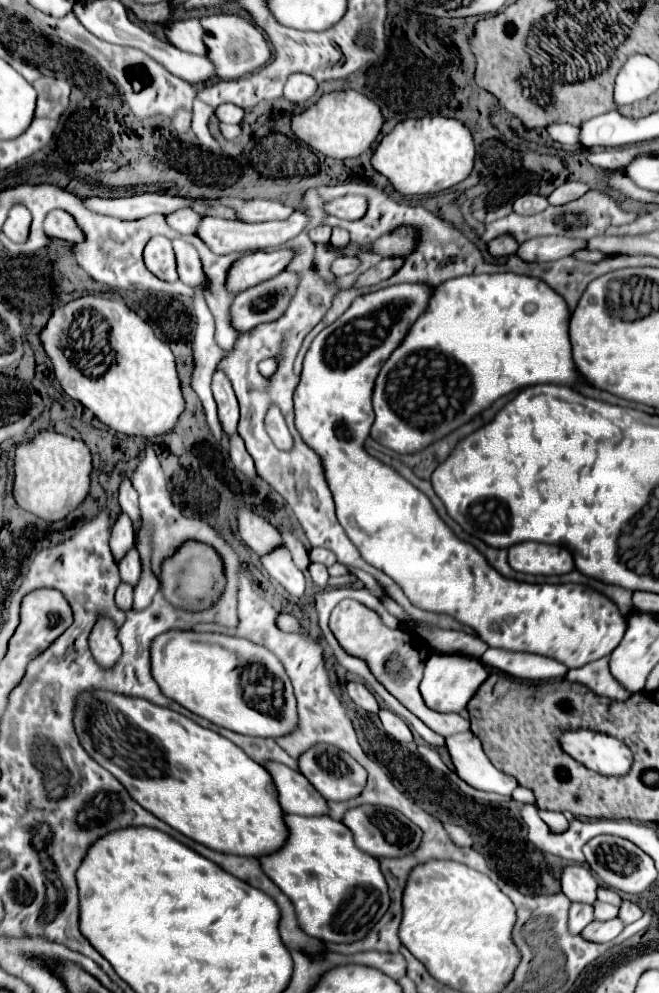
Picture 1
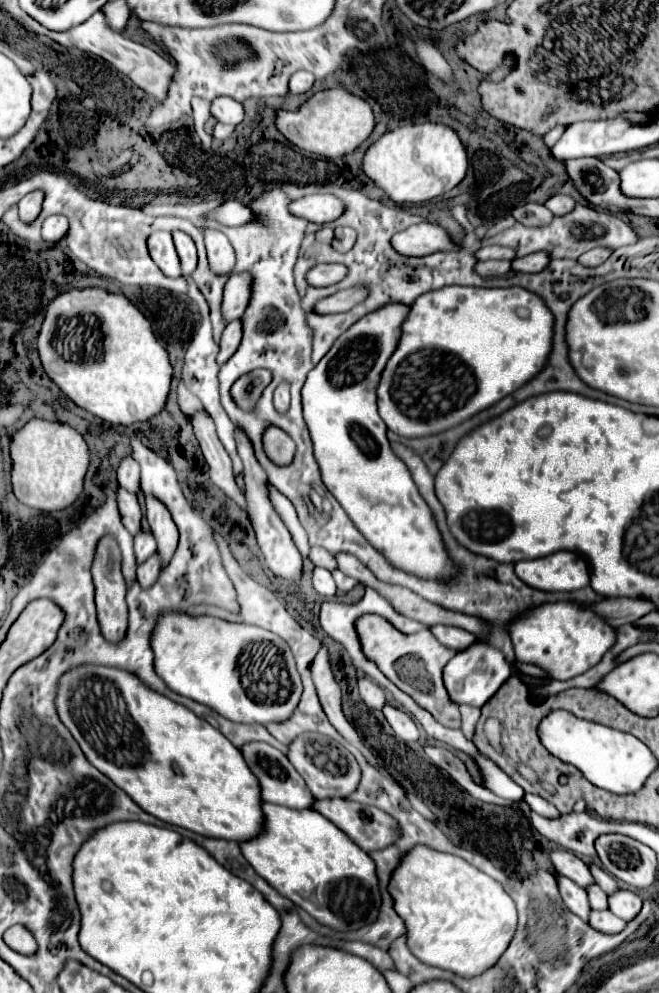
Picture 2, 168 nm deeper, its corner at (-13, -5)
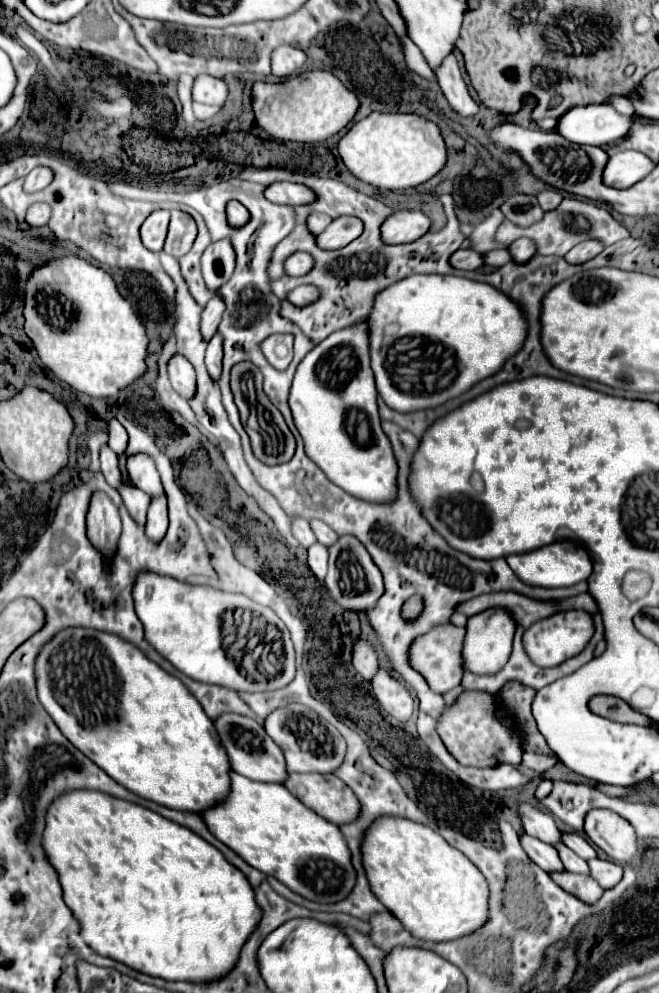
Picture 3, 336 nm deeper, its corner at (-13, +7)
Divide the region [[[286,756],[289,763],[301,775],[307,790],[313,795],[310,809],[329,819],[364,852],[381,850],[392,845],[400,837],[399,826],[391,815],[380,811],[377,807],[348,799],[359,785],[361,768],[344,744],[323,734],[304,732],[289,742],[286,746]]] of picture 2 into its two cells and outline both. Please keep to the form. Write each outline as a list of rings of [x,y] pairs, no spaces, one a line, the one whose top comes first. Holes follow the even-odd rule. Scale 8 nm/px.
[[[300,733],[286,746],[286,756],[289,763],[301,775],[314,799],[348,798],[359,785],[361,768],[353,754],[344,747],[344,744],[323,734]]]
[[[332,797],[330,799],[312,798],[310,809],[329,819],[333,825],[337,826],[338,830],[343,831],[348,839],[351,839],[352,843],[355,843],[364,852],[381,850],[392,845],[400,837],[399,826],[395,819],[377,807],[364,805],[348,798]]]

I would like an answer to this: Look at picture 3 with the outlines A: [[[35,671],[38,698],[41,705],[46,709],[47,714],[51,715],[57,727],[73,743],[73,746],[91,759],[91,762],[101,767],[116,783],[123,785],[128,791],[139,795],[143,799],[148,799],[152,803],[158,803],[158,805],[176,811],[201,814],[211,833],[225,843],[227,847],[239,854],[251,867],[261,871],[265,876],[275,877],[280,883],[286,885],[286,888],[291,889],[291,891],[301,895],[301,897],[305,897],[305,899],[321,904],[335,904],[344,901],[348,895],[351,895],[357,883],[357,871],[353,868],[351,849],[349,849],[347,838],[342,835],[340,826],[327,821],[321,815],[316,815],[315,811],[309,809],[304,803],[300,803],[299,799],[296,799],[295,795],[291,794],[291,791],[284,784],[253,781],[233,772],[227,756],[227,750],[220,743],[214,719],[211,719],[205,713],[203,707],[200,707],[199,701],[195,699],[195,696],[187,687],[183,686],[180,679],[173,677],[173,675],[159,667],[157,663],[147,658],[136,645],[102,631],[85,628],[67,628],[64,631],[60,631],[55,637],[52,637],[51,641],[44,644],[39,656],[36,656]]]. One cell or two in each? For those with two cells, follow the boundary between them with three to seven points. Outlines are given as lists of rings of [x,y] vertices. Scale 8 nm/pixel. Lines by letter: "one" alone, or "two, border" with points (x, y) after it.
A: two, border (232, 772), (229, 774), (230, 788), (226, 798), (201, 814)

